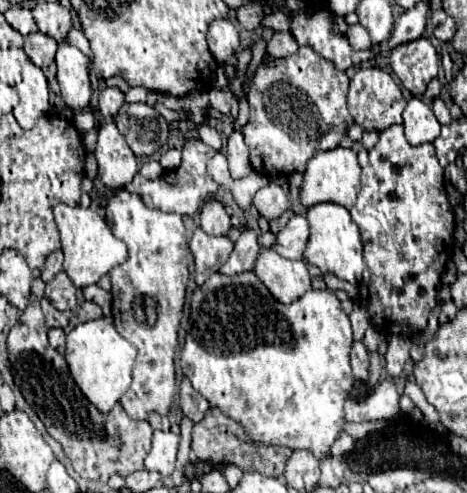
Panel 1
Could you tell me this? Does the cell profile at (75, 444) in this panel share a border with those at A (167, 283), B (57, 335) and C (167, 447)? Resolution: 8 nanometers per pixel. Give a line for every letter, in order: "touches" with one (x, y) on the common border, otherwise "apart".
A: touches (129, 415)
B: touches (51, 345)
C: touches (149, 449)

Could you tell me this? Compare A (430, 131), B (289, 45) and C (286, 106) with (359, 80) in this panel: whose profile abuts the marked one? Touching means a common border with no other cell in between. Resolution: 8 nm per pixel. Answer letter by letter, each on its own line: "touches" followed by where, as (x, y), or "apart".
A: touches (402, 113)
B: apart
C: touches (346, 103)

